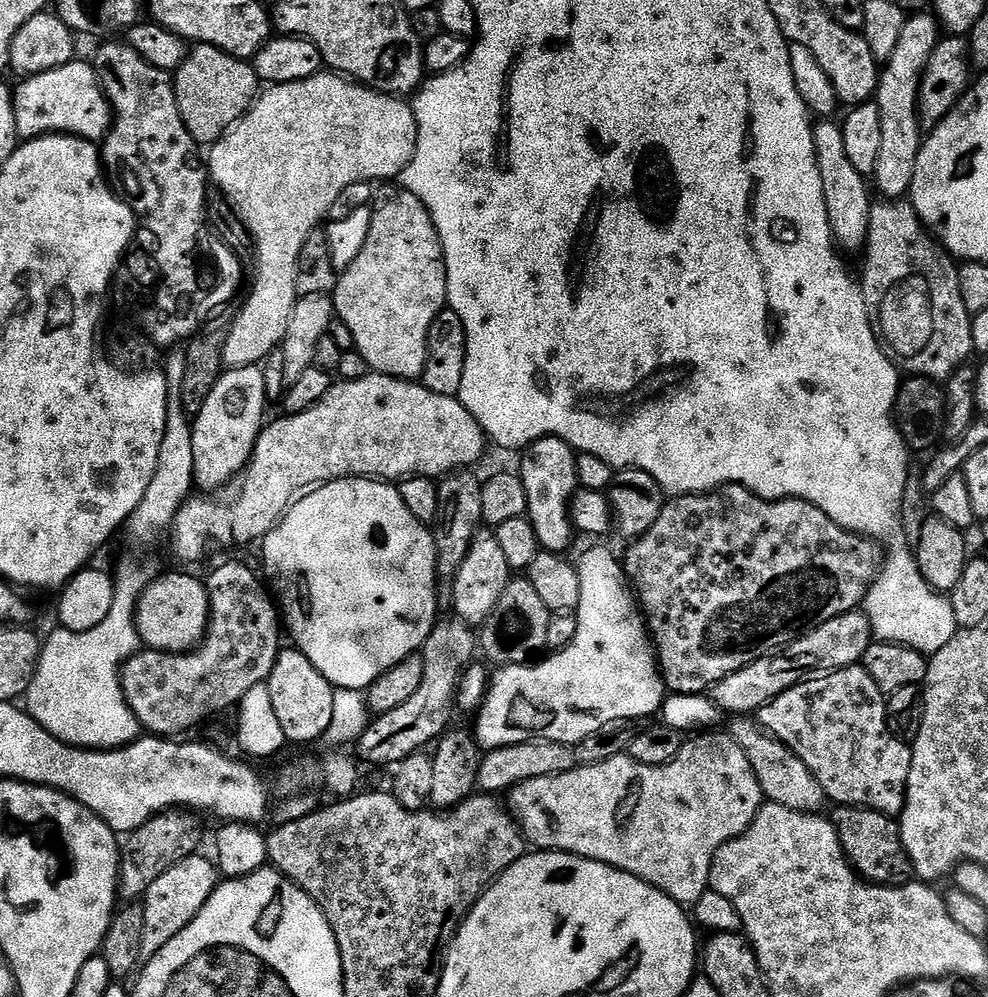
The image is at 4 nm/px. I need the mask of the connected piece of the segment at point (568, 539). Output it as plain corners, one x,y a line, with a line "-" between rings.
547,436
528,445
523,449
521,456
524,457
520,460
518,475
526,486
526,502
528,503
526,519
534,526
543,551
567,553
567,548
572,544
572,536
574,537
570,505
572,497
578,491
577,453
558,437

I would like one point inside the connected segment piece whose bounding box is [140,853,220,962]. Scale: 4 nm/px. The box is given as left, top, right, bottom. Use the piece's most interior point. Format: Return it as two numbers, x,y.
170,903

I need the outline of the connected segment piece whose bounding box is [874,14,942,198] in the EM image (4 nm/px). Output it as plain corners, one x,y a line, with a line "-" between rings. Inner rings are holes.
912,14
898,37
894,54
883,65
880,85
876,87
874,102
882,114
882,150
878,152
878,166
874,173
874,188
884,198
900,198
911,189
914,166
922,143
920,126
920,83
934,46
942,39
942,28
935,15

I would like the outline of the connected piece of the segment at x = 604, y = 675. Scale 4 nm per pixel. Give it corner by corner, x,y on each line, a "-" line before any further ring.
592,548
588,556
578,560
578,567
582,582
578,609
579,630
574,634
571,644
555,653
556,660
541,659
540,668
504,666
499,669
500,676
491,677
490,690
485,692
483,705
474,716
474,735
481,749
530,744
537,740
557,740
559,744
575,746
582,738
594,734
594,730
602,730
602,726
610,722
640,722
643,716
652,716
655,712
657,715
661,711
666,688
662,683
651,635
646,634
646,621
643,615
638,614
637,601
627,587
620,588
621,557
612,556
608,548

